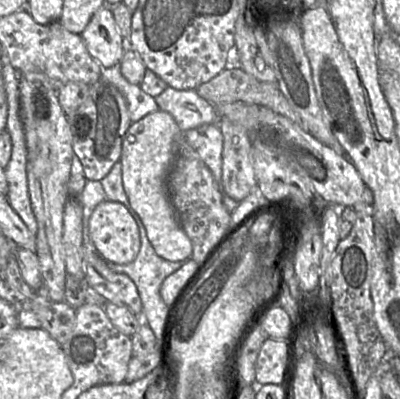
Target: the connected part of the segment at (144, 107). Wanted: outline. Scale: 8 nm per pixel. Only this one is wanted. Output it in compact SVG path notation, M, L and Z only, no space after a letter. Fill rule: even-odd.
M119 64L102 68L100 80L114 85L125 97L132 123L159 110L154 97L145 93L139 85L131 84L123 77Z

